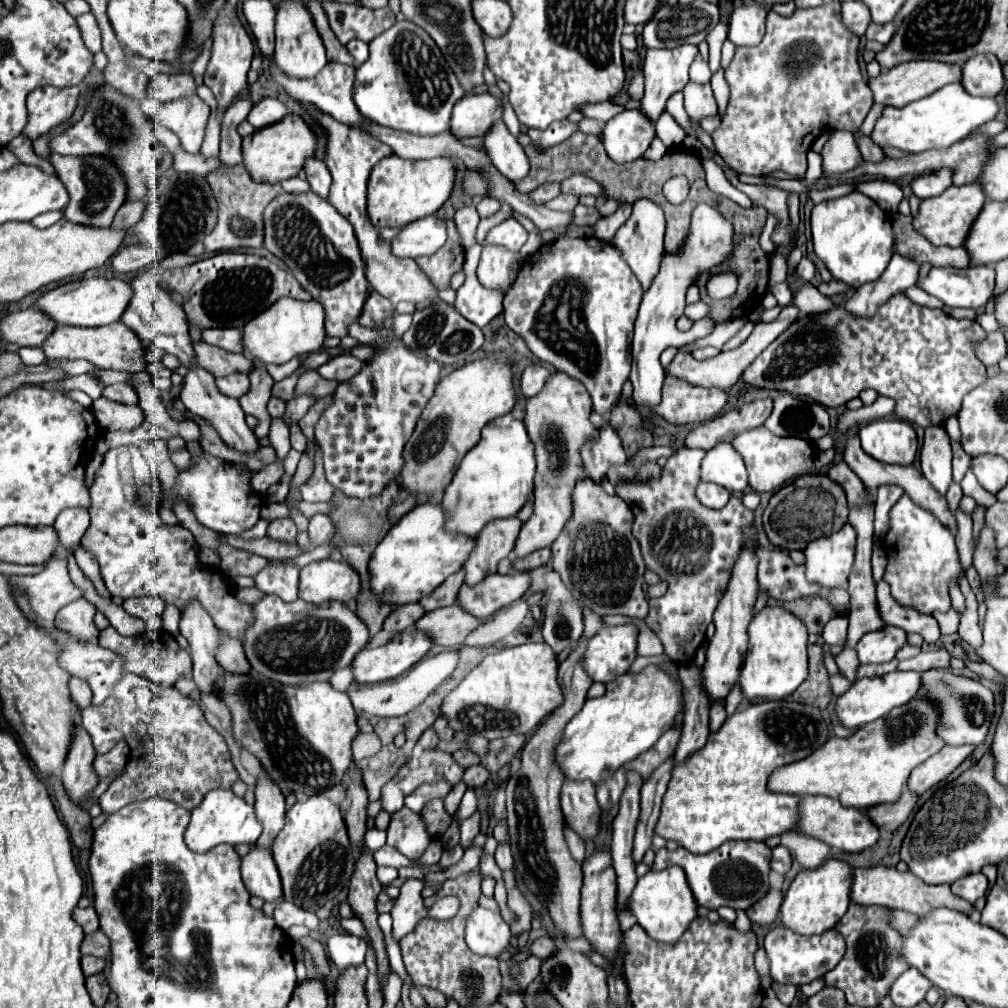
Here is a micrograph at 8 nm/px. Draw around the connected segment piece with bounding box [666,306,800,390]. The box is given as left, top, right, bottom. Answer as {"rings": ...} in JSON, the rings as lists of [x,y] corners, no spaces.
{"rings":[[[786,306],[786,308],[782,308],[780,316],[778,316],[774,322],[756,324],[754,332],[748,336],[748,340],[746,340],[742,346],[738,346],[738,348],[734,348],[734,350],[728,350],[728,352],[720,352],[718,356],[714,356],[714,358],[710,358],[710,360],[698,362],[698,360],[694,360],[690,354],[678,352],[678,354],[674,356],[674,360],[666,366],[666,376],[674,376],[674,378],[678,378],[678,380],[682,380],[682,382],[688,382],[690,386],[704,386],[704,388],[720,388],[720,390],[726,390],[726,388],[730,388],[732,384],[738,382],[738,378],[742,376],[744,368],[746,368],[770,342],[774,342],[774,340],[798,318],[798,314],[800,314],[800,310],[798,310],[796,306]]]}

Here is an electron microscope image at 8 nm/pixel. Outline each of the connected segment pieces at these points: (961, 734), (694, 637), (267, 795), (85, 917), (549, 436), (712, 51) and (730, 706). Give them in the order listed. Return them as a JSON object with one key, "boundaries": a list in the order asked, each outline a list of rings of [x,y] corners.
{"boundaries":[[[[928,670],[922,674],[922,690],[940,706],[942,722],[938,726],[938,734],[948,746],[978,746],[986,740],[994,718],[994,694],[984,684],[956,676],[950,670]]],[[[682,446],[668,458],[658,480],[632,482],[616,488],[618,496],[624,498],[634,512],[632,532],[640,542],[646,568],[654,570],[660,578],[668,582],[668,592],[660,598],[650,600],[650,612],[644,618],[644,622],[660,638],[666,656],[676,664],[690,664],[696,654],[696,648],[704,642],[706,628],[712,622],[716,604],[724,596],[724,590],[728,588],[728,582],[732,578],[732,566],[736,564],[736,558],[740,558],[744,550],[746,542],[744,528],[754,524],[754,510],[748,510],[738,496],[730,498],[730,502],[722,510],[704,508],[696,500],[695,490],[700,480],[700,465],[704,454],[706,450]]],[[[270,778],[258,780],[256,784],[256,816],[262,822],[264,830],[258,838],[260,848],[272,848],[274,838],[286,824],[286,804],[280,788]]],[[[88,906],[88,908],[76,908],[72,912],[72,916],[84,928],[84,932],[94,932],[98,928],[98,916],[96,916],[96,910],[92,906]]],[[[558,372],[552,374],[548,384],[538,396],[526,400],[526,430],[536,448],[536,484],[534,484],[534,512],[526,524],[522,524],[514,558],[524,558],[536,550],[552,546],[552,542],[560,536],[560,530],[568,524],[572,516],[572,490],[574,486],[586,478],[586,470],[582,464],[580,450],[586,442],[598,436],[598,428],[590,422],[592,400],[584,386],[570,376]]],[[[720,22],[706,38],[706,42],[708,42],[708,64],[710,64],[712,74],[720,70],[720,48],[726,40],[726,34],[728,34],[728,24]]],[[[736,684],[736,686],[732,688],[732,692],[728,694],[728,698],[726,698],[726,706],[724,706],[724,708],[726,708],[726,714],[728,714],[728,716],[734,714],[734,712],[740,708],[742,698],[744,698],[744,696],[742,696],[742,692],[740,692],[740,686]]]]}

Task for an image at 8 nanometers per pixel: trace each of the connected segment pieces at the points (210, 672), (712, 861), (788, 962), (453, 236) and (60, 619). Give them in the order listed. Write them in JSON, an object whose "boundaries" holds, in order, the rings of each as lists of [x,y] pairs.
{"boundaries":[[[[190,598],[180,616],[180,634],[190,644],[190,656],[194,664],[194,680],[202,692],[214,694],[212,684],[216,682],[222,668],[214,658],[218,646],[216,626],[210,614],[200,606],[196,598]]],[[[724,842],[724,846],[712,850],[712,854],[692,854],[686,848],[660,848],[656,852],[654,870],[662,870],[666,866],[678,864],[688,878],[690,890],[698,902],[708,910],[718,910],[720,906],[730,906],[734,910],[746,910],[754,902],[758,902],[770,888],[768,872],[770,872],[770,854],[772,850],[764,842]]],[[[774,926],[764,938],[766,956],[770,960],[770,976],[778,984],[794,984],[802,986],[816,978],[822,978],[828,970],[832,970],[840,958],[844,956],[846,942],[844,938],[832,928],[820,936],[798,936],[784,926]]],[[[448,220],[448,242],[434,254],[434,256],[422,256],[416,258],[418,266],[422,268],[422,272],[434,280],[434,286],[438,290],[448,288],[450,276],[458,270],[462,270],[464,264],[464,250],[454,226],[454,220]]],[[[78,598],[76,602],[70,602],[56,614],[56,626],[72,632],[80,640],[96,640],[98,630],[92,622],[94,614],[96,614],[96,606],[86,598]]]]}

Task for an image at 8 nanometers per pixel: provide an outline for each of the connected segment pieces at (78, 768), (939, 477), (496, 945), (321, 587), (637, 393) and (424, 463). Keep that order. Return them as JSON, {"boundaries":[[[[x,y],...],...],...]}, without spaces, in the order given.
{"boundaries":[[[[74,724],[70,748],[68,748],[62,772],[60,772],[62,786],[66,788],[68,796],[74,802],[84,800],[88,792],[98,784],[98,778],[92,768],[92,760],[94,760],[92,738],[84,730],[82,724]]],[[[928,426],[924,434],[924,444],[920,452],[922,476],[932,484],[932,488],[946,496],[952,484],[952,450],[950,438],[942,426]]],[[[478,906],[466,918],[466,944],[474,954],[498,956],[500,952],[506,952],[506,948],[510,946],[510,926],[502,920],[500,912],[492,912]]],[[[326,558],[326,560],[312,562],[300,570],[300,598],[310,604],[320,606],[324,602],[336,600],[348,606],[358,598],[358,594],[360,594],[360,574],[356,574],[356,570],[352,570],[352,566],[348,566],[346,560],[336,562]]],[[[700,204],[696,206],[696,210],[692,212],[692,226],[690,226],[690,234],[684,242],[684,248],[680,250],[680,256],[676,254],[666,254],[662,264],[660,264],[660,272],[656,274],[656,278],[652,280],[650,290],[644,294],[642,304],[640,304],[640,312],[634,324],[634,338],[632,338],[632,372],[630,372],[630,382],[634,384],[634,402],[638,406],[638,412],[642,416],[642,428],[646,432],[652,432],[650,426],[654,426],[654,412],[652,408],[660,404],[662,398],[662,384],[664,384],[664,368],[660,364],[660,354],[668,348],[680,348],[688,342],[694,342],[706,334],[710,334],[714,330],[714,322],[712,320],[698,320],[694,322],[694,326],[688,332],[680,332],[676,328],[676,320],[678,316],[682,316],[684,312],[684,296],[688,286],[692,284],[694,276],[700,274],[702,270],[714,268],[718,266],[724,258],[728,258],[732,252],[732,226],[730,222],[726,222],[722,218],[722,214],[718,214],[714,208],[710,208],[708,204]]],[[[490,352],[480,360],[460,366],[442,378],[432,400],[422,410],[416,430],[404,446],[402,480],[408,492],[432,494],[444,490],[460,460],[480,440],[480,430],[494,418],[508,414],[516,404],[514,364],[506,352]]]]}

